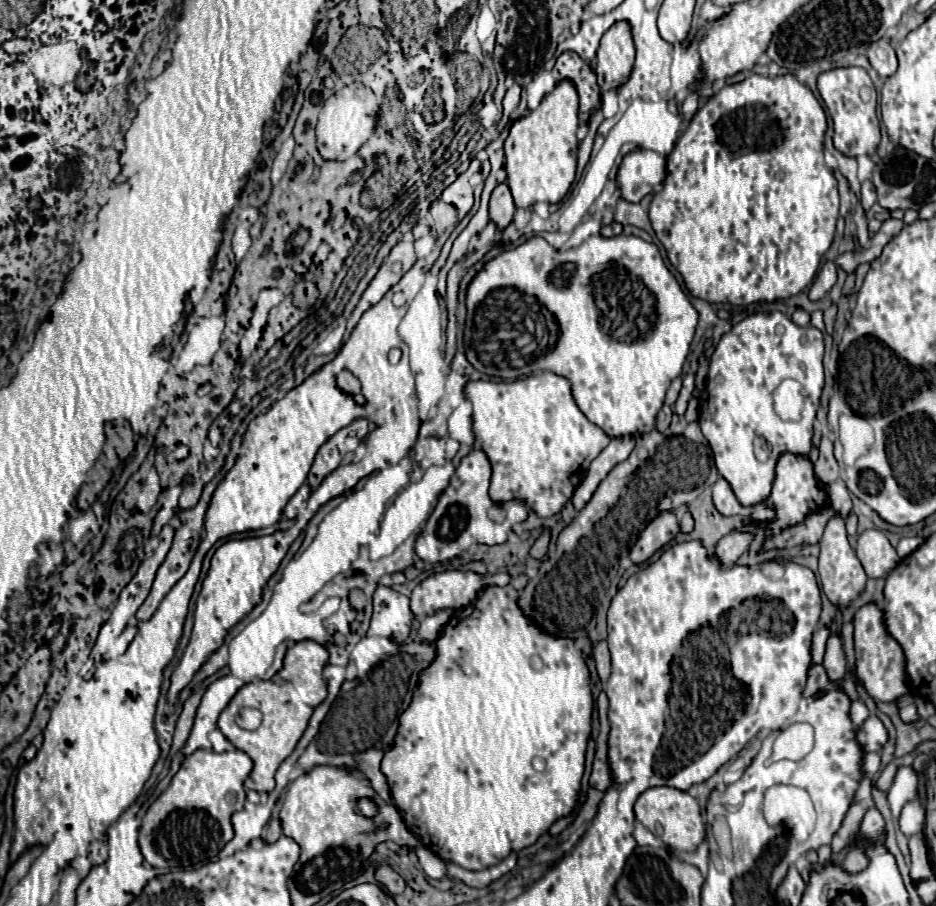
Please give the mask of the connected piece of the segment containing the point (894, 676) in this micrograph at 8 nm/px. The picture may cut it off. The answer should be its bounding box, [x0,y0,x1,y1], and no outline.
[854,604,906,702]

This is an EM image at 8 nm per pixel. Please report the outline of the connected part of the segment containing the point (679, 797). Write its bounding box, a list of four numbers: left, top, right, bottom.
[634,786,704,852]

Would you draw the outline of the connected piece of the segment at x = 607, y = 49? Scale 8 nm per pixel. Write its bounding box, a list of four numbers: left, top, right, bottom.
[596,24,634,92]

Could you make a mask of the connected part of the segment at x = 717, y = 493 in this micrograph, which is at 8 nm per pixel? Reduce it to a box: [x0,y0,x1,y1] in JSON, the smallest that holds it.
[712,478,744,516]

